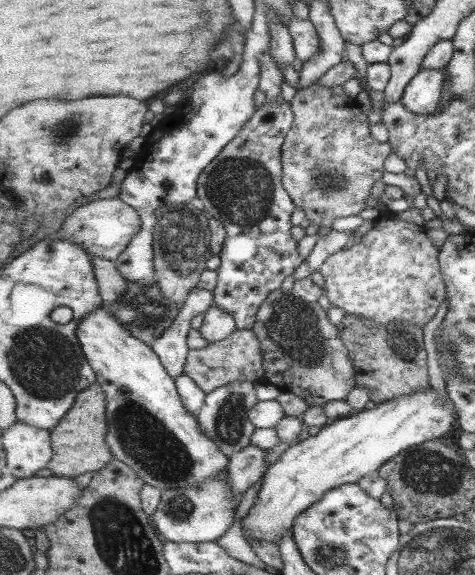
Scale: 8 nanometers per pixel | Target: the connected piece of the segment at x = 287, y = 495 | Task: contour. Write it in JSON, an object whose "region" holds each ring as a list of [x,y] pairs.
{"region":[[[429,388],[411,396],[377,404],[373,409],[361,410],[357,415],[339,417],[328,426],[323,427],[314,436],[309,436],[299,444],[288,446],[276,462],[268,466],[263,483],[257,493],[248,514],[242,519],[242,530],[247,532],[251,540],[268,541],[279,545],[287,530],[294,530],[298,517],[310,509],[314,503],[319,503],[333,489],[343,487],[348,483],[359,483],[361,478],[377,473],[390,459],[397,457],[404,449],[419,445],[425,441],[438,440],[441,435],[455,428],[456,412],[445,407],[439,395]]]}

